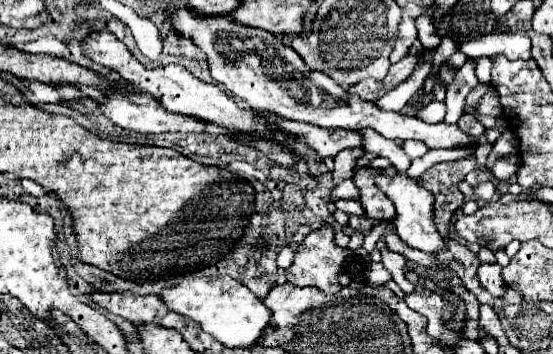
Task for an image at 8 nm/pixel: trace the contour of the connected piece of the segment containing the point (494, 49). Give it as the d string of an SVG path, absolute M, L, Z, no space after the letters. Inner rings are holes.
M491 33L479 39L467 41L459 45L467 57L493 57L505 55L507 59L531 59L531 41L527 35L513 35L513 33Z

